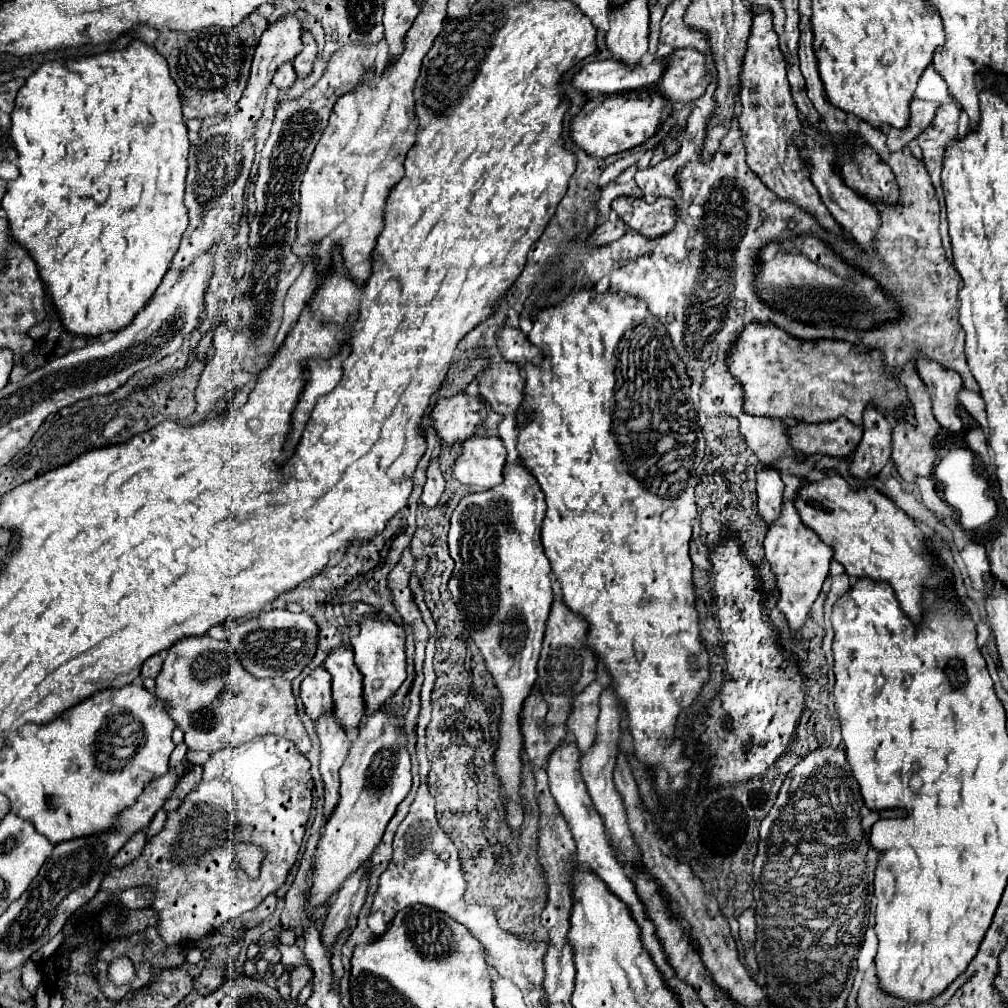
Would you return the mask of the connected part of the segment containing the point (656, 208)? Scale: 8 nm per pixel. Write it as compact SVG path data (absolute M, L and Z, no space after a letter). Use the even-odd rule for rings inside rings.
M617 198L611 208L617 212L617 216L633 230L641 232L645 238L657 238L663 236L665 232L669 232L669 228L673 228L673 222L677 220L675 216L675 208L673 208L673 200L669 198L657 198L653 204L647 204L643 198Z

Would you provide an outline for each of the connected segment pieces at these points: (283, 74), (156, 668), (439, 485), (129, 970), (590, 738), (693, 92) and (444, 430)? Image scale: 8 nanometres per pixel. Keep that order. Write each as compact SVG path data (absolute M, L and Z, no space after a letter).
M285 64L285 68L279 68L277 76L273 78L273 84L279 90L289 90L293 86L293 82L295 82L295 72L293 72L291 64Z
M159 654L145 660L143 668L141 668L141 678L155 678L161 672L161 664L163 664L163 660L161 660Z
M433 460L433 462L429 464L429 468L427 468L427 482L425 482L425 486L423 486L421 502L423 502L425 506L429 506L429 508L437 506L443 490L445 490L445 478L443 478L439 466L437 466L437 460Z
M117 958L117 960L109 966L109 978L111 978L117 986L131 984L133 978L135 978L135 968L133 968L131 960L129 960L129 958Z
M591 682L575 700L573 710L567 718L567 730L577 742L581 752L587 752L595 742L597 716L599 716L599 694L603 686L599 682Z
M681 48L673 50L657 88L671 102L693 102L705 94L709 82L705 56L695 48Z
M459 392L453 398L439 398L437 406L431 410L433 428L443 446L453 446L455 442L465 442L485 420L487 410L481 398L471 398Z

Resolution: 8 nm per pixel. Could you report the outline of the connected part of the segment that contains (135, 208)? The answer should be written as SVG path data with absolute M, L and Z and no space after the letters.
M133 40L125 50L117 52L101 52L97 56L47 62L25 80L23 88L17 94L15 108L11 112L11 140L13 148L17 150L17 166L21 170L21 176L9 184L1 200L1 208L7 214L11 238L17 244L25 246L27 254L33 258L39 276L51 296L51 306L59 314L63 328L69 334L93 338L101 334L115 334L127 328L133 322L135 314L149 302L149 298L161 284L161 278L167 272L189 222L187 208L183 204L189 138L181 114L181 98L177 96L177 86L169 76L169 66L165 64L165 60L161 60L161 56L157 56L157 52L153 52L153 46L147 46L141 40Z

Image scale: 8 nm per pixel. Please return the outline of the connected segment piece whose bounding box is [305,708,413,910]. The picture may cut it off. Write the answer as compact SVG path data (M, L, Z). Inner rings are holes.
M381 708L365 718L355 742L349 748L349 756L341 766L341 800L333 816L321 830L321 840L313 856L313 872L307 888L307 910L329 902L341 884L349 878L357 866L365 864L375 846L381 842L385 826L393 818L397 806L411 790L411 758L407 752L407 734L403 730L405 720L393 718L389 708Z

